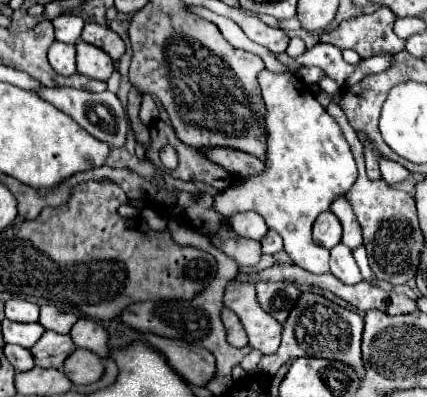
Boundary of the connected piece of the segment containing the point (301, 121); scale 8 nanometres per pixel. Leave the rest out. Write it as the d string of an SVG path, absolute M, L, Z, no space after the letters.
M264 68L258 74L262 98L266 104L266 168L262 174L244 176L232 182L232 186L220 192L214 200L214 210L224 216L234 216L238 212L254 210L264 216L268 228L276 230L284 240L284 250L292 262L312 274L326 274L330 270L330 252L318 244L312 244L312 224L320 212L330 210L330 204L340 194L346 194L356 182L356 162L348 140L344 138L338 122L326 112L326 108L316 100L312 88L304 84L294 72L270 72Z

